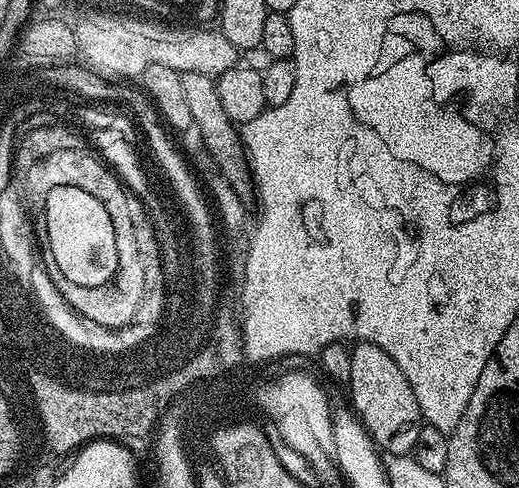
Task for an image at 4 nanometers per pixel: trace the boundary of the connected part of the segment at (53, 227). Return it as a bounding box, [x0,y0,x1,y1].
[45,187,118,287]

